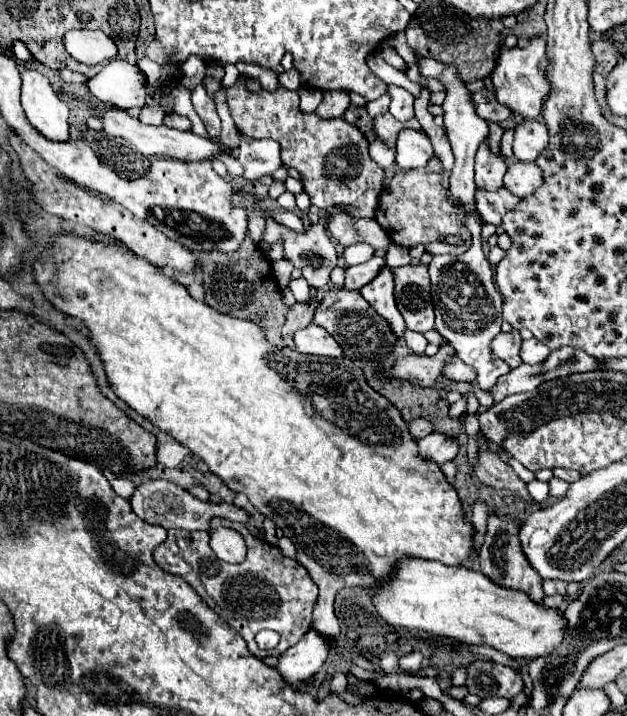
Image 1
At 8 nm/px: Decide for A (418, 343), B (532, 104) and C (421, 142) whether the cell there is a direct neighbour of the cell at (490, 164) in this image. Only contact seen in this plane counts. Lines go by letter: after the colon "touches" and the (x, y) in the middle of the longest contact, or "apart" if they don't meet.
A: apart
B: apart
C: apart

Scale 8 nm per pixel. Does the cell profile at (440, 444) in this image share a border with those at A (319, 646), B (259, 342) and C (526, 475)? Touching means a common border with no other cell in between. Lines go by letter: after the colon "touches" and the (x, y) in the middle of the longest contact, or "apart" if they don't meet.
A: apart
B: touches (425, 457)
C: apart

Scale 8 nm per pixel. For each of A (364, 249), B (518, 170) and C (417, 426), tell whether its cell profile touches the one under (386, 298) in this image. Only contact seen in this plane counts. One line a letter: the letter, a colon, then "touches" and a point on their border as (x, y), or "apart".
A: apart
B: apart
C: apart

